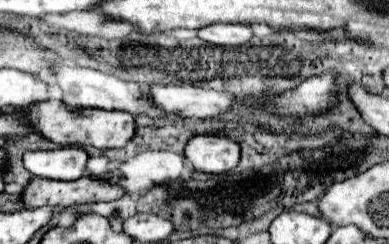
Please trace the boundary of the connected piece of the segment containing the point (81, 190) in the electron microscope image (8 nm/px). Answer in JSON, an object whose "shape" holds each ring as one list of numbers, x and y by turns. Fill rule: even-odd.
{"shape":[[32,178,20,198,24,208,40,208,40,206,72,206,84,202,110,202,118,200,126,190,100,182,94,178,80,178,74,182,60,182,48,178]]}

